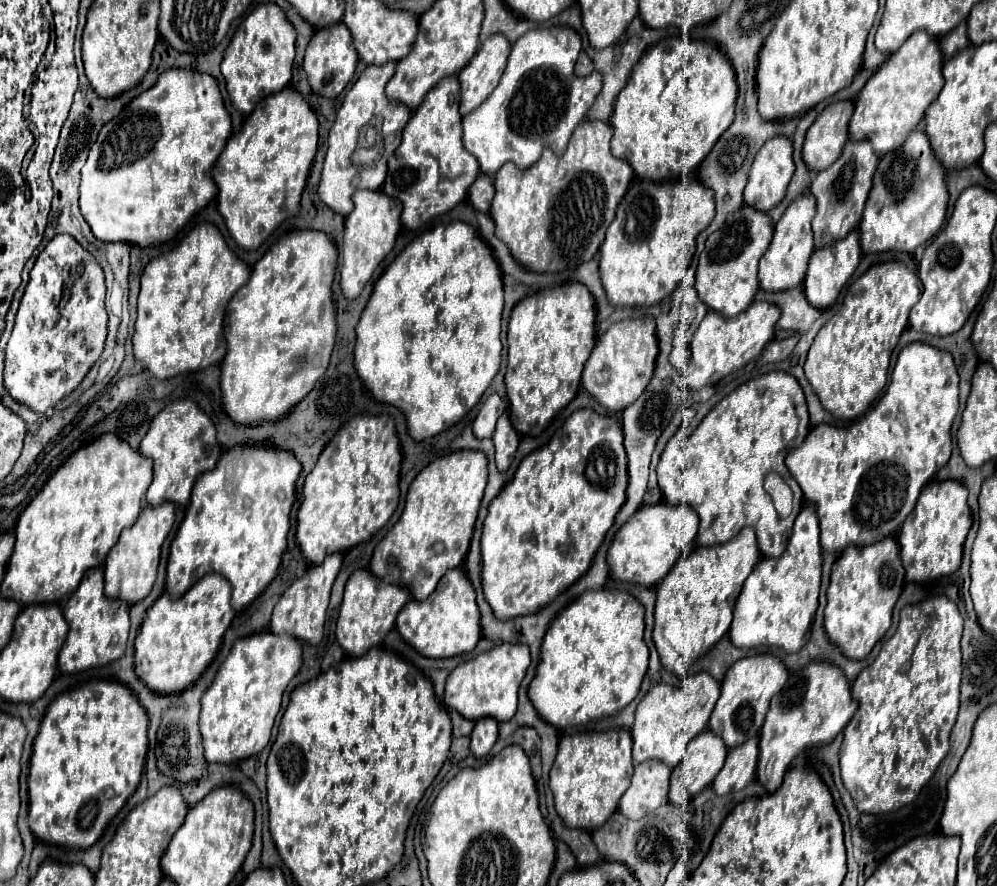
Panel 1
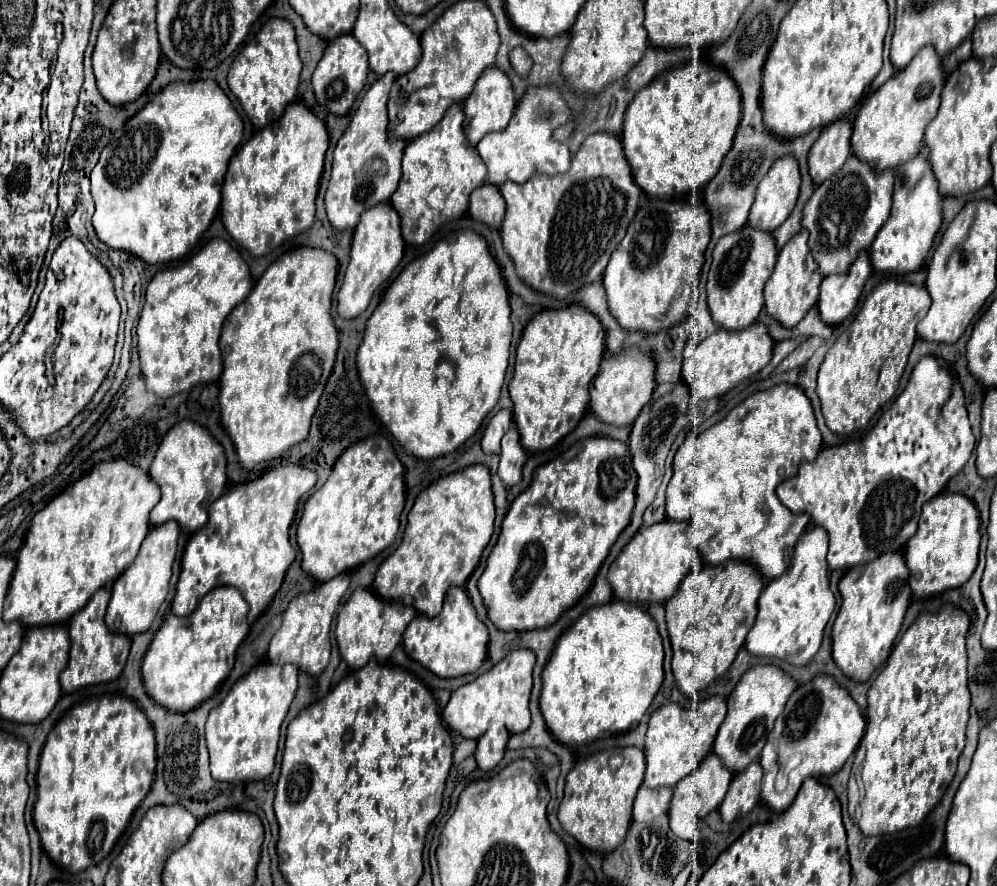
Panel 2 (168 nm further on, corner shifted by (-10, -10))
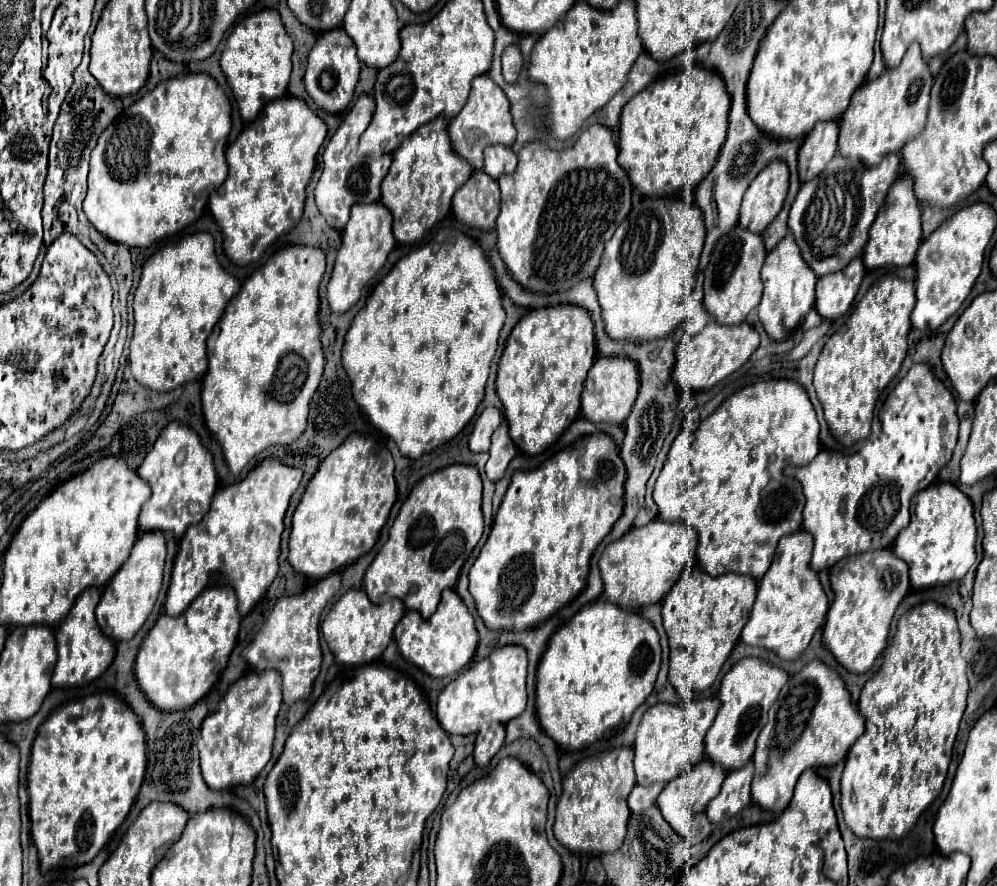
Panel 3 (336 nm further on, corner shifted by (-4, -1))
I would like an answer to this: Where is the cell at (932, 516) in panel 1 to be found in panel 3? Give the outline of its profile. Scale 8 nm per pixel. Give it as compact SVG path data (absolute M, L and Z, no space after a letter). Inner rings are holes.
M939 482L915 496L915 512L907 528L903 528L893 544L893 554L907 562L913 588L945 586L961 580L975 562L977 526L971 500L953 484Z

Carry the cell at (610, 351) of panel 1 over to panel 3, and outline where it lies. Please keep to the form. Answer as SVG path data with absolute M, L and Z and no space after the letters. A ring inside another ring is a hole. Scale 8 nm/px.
M601 356L593 362L587 374L581 394L581 412L593 424L595 422L623 424L637 398L637 390L639 390L639 370L635 362L631 362L625 356L617 356L617 358Z

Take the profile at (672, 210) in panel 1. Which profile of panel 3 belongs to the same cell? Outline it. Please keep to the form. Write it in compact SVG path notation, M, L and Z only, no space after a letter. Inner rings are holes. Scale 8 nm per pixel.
M645 198L627 214L607 242L593 276L609 338L651 342L669 336L683 322L681 304L693 288L703 240L705 222L697 206L669 198Z

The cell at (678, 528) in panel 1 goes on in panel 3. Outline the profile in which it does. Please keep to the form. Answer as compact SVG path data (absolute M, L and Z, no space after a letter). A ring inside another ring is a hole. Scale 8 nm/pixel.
M651 520L641 528L631 528L623 538L611 542L599 558L601 578L605 584L603 598L637 612L641 606L661 602L677 582L679 574L685 568L695 567L689 565L689 562L695 557L697 544L697 532L685 522Z

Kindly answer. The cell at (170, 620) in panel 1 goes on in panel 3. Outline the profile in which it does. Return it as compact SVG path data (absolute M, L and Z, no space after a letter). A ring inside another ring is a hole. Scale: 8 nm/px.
M227 584L203 590L179 618L161 614L143 640L135 660L135 680L145 698L165 712L185 710L205 698L227 666L237 640L239 622L237 598Z

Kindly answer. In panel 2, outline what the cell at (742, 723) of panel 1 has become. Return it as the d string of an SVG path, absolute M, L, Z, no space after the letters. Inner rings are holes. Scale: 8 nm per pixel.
M755 665L743 673L737 687L729 695L729 711L713 743L713 753L719 755L733 773L743 771L743 767L759 759L775 719L781 715L787 699L795 689L797 683L783 669L773 665Z

